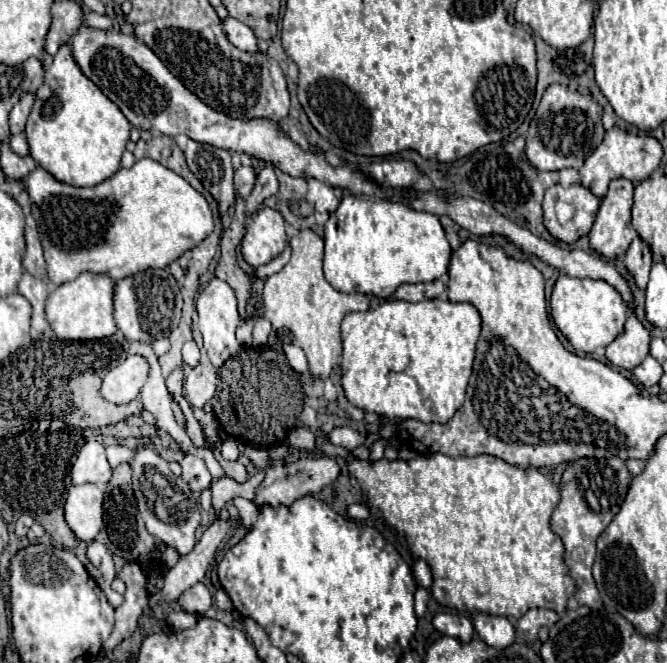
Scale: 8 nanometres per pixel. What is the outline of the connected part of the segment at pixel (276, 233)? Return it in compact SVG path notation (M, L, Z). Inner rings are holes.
M260 208L242 240L244 260L252 268L258 268L262 264L268 264L272 258L280 256L284 248L284 218L280 216L280 212L272 208Z

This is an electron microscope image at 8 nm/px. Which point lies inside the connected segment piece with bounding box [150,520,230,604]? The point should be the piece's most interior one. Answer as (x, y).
(192, 568)

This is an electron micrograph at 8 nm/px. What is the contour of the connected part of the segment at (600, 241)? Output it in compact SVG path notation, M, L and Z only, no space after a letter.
M626 178L610 182L606 196L602 198L600 212L590 230L590 248L604 258L624 256L630 242L636 238L632 228L632 192L634 184Z

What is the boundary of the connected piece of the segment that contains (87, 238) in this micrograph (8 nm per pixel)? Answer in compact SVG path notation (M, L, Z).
M152 158L138 160L130 170L120 168L112 178L92 188L62 184L38 166L28 174L28 180L24 178L24 186L40 228L52 286L74 280L86 270L122 280L148 268L166 268L214 230L208 200L182 176Z

